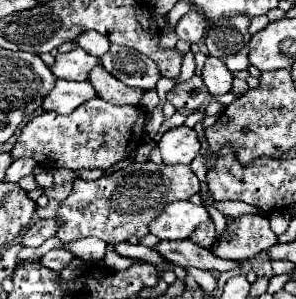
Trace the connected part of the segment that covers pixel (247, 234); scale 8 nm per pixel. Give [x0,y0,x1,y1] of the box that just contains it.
[213,215,277,261]

